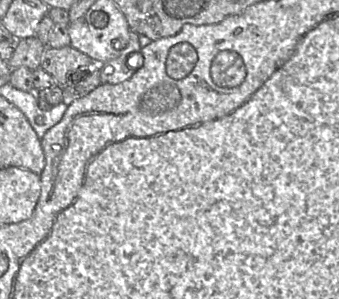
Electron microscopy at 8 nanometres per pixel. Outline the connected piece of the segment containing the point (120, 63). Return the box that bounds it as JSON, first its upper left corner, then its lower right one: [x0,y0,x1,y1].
[99,31,143,84]

